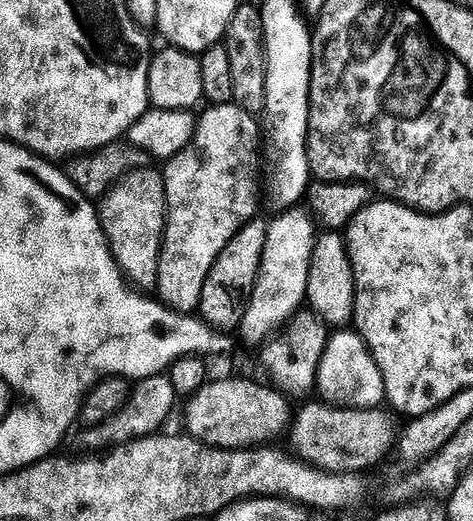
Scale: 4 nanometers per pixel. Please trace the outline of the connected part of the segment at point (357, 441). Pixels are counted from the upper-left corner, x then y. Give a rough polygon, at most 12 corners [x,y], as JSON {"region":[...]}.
{"region":[[319,400],[296,411],[296,455],[367,472],[396,449],[398,415]]}

